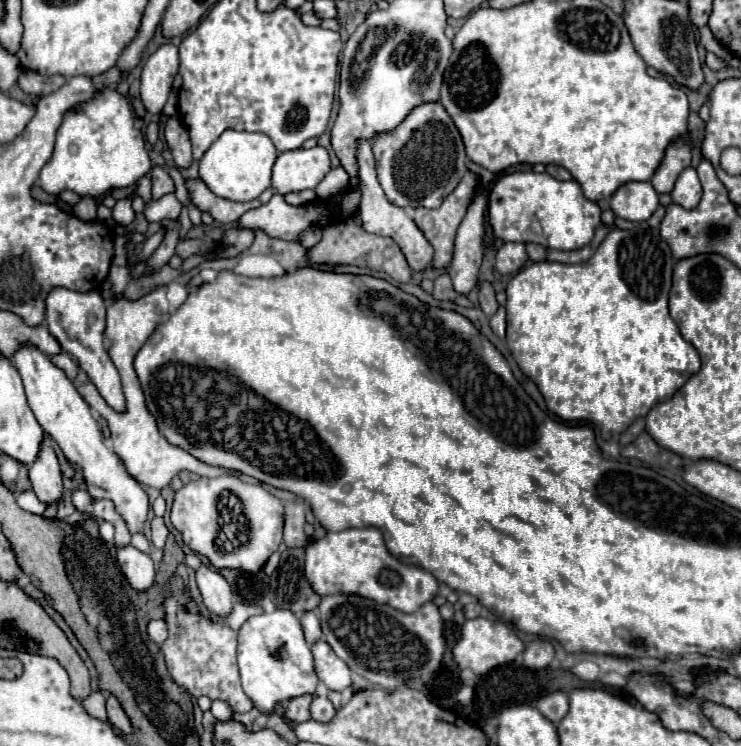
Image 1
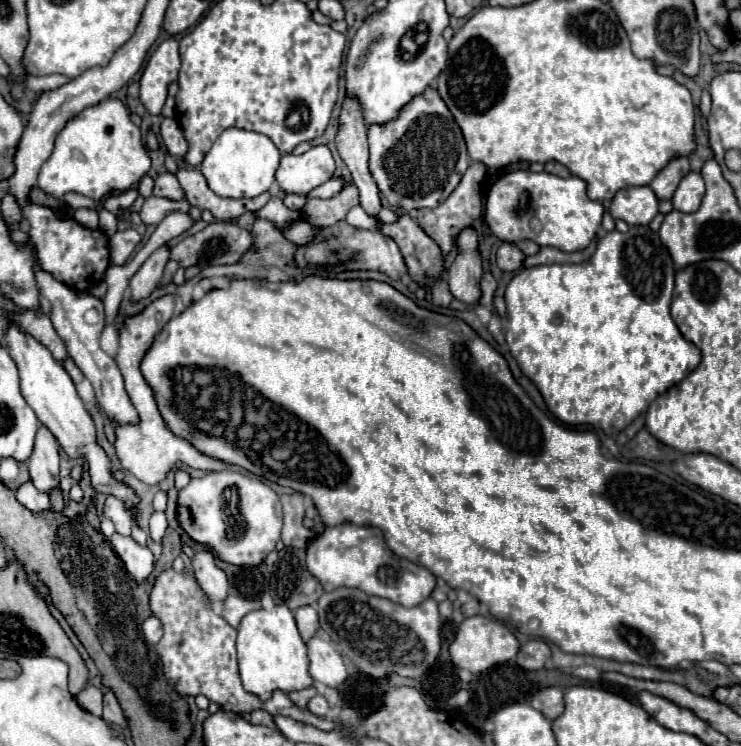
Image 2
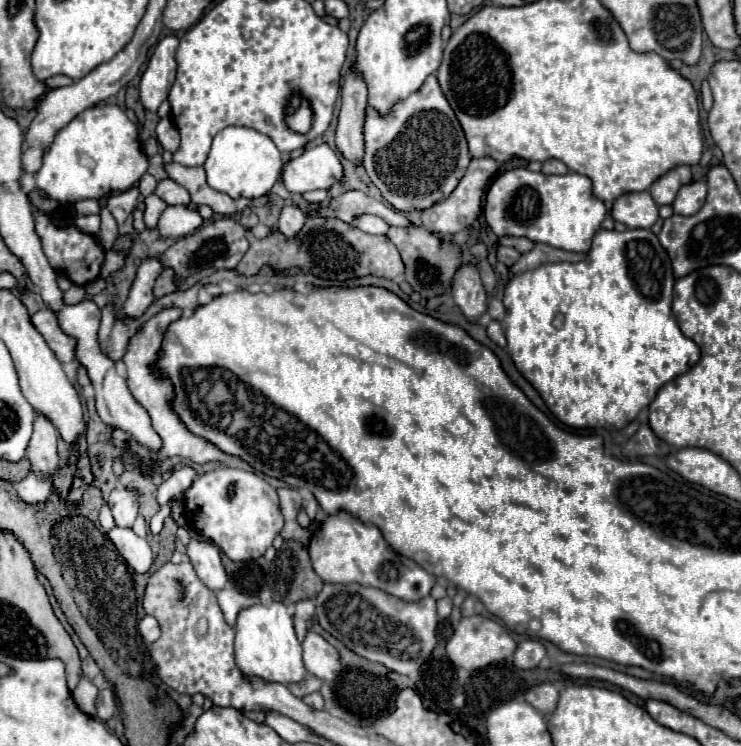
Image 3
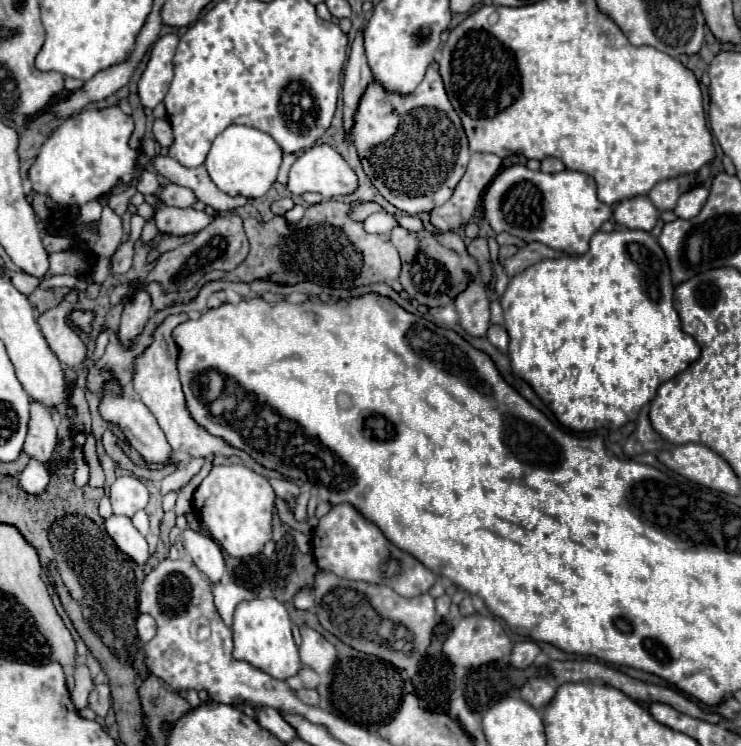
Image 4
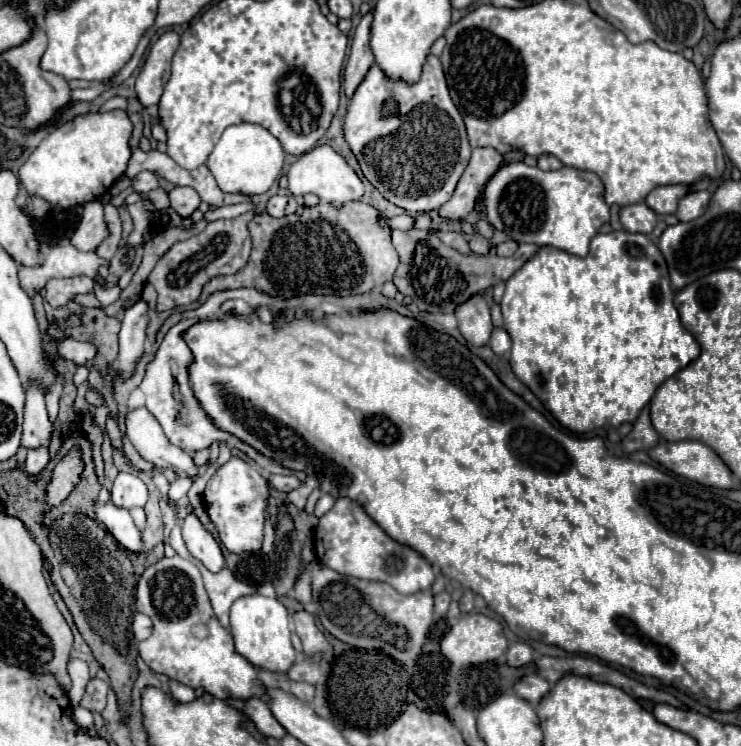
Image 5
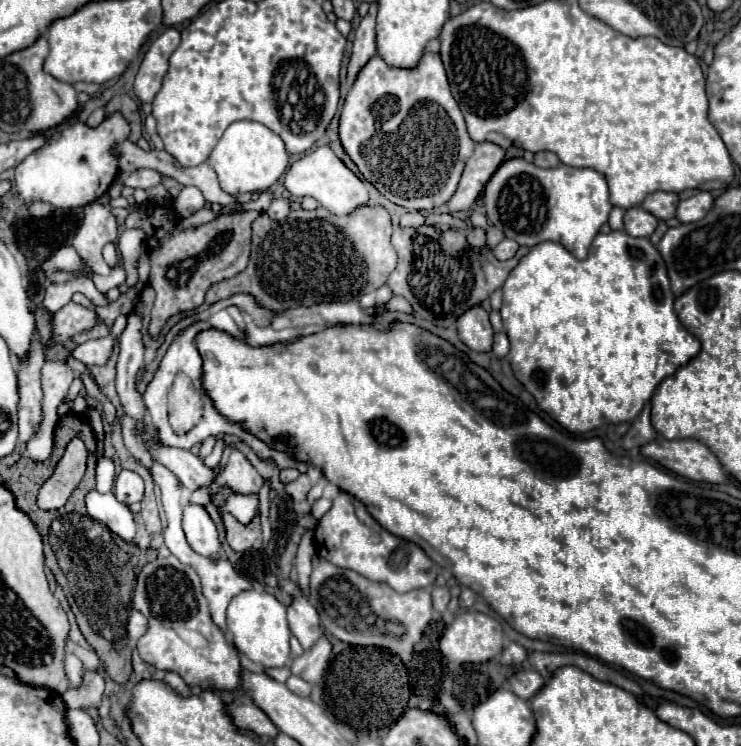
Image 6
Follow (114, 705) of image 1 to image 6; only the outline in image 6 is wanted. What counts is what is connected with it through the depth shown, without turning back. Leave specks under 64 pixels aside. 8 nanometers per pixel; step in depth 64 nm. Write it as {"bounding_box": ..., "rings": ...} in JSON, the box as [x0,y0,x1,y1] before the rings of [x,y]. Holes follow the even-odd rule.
{"bounding_box":[62,670,104,708],"rings":[[[84,670],[82,684],[70,686],[62,694],[62,700],[66,708],[88,708],[88,706],[98,708],[102,700],[102,692],[104,692],[104,678],[94,670]]]}

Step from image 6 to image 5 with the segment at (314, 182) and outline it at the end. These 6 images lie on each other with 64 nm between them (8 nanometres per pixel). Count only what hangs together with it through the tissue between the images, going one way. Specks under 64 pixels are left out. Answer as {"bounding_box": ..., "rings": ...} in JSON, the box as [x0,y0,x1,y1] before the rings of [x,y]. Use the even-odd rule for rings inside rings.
{"bounding_box":[288,146,364,208],"rings":[[[316,146],[310,152],[302,154],[288,170],[288,190],[294,196],[304,196],[304,194],[316,194],[322,202],[328,202],[336,208],[340,208],[346,202],[360,200],[364,194],[364,184],[356,176],[356,172],[346,164],[346,160],[336,154],[330,146]]]}

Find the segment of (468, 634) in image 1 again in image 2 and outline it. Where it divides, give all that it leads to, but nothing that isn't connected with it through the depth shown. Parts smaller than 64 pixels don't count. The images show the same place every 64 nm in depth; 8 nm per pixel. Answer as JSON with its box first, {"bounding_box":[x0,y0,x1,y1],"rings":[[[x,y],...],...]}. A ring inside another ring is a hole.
{"bounding_box":[450,616,520,674],"rings":[[[470,616],[470,618],[464,618],[464,622],[458,626],[456,638],[450,644],[450,658],[458,668],[466,668],[472,674],[480,674],[492,668],[494,664],[508,662],[510,658],[516,656],[518,650],[520,650],[520,642],[502,622],[490,620],[484,616]]]}

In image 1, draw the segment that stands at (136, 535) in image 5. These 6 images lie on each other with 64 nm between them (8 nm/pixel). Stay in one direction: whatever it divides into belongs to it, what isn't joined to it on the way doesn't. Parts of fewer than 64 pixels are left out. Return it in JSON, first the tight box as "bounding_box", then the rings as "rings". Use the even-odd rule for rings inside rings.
{"bounding_box":[116,544,156,590],"rings":[[[128,544],[128,546],[118,546],[116,554],[118,554],[116,556],[118,564],[124,576],[128,576],[128,584],[132,584],[132,588],[144,590],[152,586],[156,570],[154,570],[152,558],[146,552],[140,552],[132,544]]]}

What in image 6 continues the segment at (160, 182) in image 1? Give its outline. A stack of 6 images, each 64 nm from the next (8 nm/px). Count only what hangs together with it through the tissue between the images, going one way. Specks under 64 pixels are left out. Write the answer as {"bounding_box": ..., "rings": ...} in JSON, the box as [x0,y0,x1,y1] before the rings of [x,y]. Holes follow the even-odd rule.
{"bounding_box":[172,186,206,218],"rings":[[[186,186],[174,200],[172,200],[172,208],[180,218],[188,218],[194,212],[202,210],[206,206],[206,200],[202,196],[202,192],[196,186]]]}

